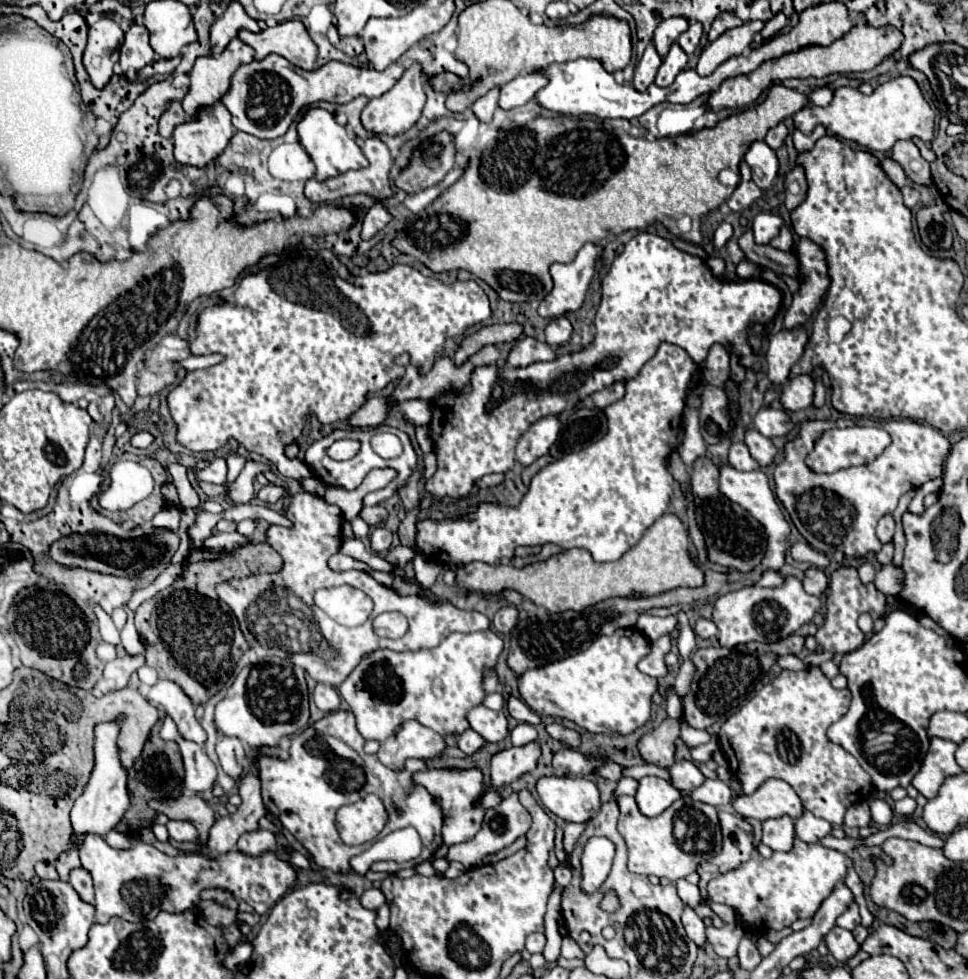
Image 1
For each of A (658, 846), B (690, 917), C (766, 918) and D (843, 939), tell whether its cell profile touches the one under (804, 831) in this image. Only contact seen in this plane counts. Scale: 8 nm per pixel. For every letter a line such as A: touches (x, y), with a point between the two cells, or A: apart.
A: apart
B: apart
C: touches (807, 842)
D: apart

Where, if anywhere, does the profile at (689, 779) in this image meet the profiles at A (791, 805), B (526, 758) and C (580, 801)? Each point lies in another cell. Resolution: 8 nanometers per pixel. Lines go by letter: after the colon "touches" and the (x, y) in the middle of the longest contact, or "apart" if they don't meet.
A: apart
B: apart
C: apart

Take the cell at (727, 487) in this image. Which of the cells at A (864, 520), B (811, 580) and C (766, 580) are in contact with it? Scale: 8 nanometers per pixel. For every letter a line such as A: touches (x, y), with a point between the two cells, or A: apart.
A: touches (777, 498)
B: apart
C: touches (772, 569)

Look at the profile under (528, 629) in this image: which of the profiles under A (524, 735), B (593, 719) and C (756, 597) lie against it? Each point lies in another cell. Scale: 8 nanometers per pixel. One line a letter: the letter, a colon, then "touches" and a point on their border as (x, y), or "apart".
A: apart
B: touches (577, 652)
C: touches (734, 590)

